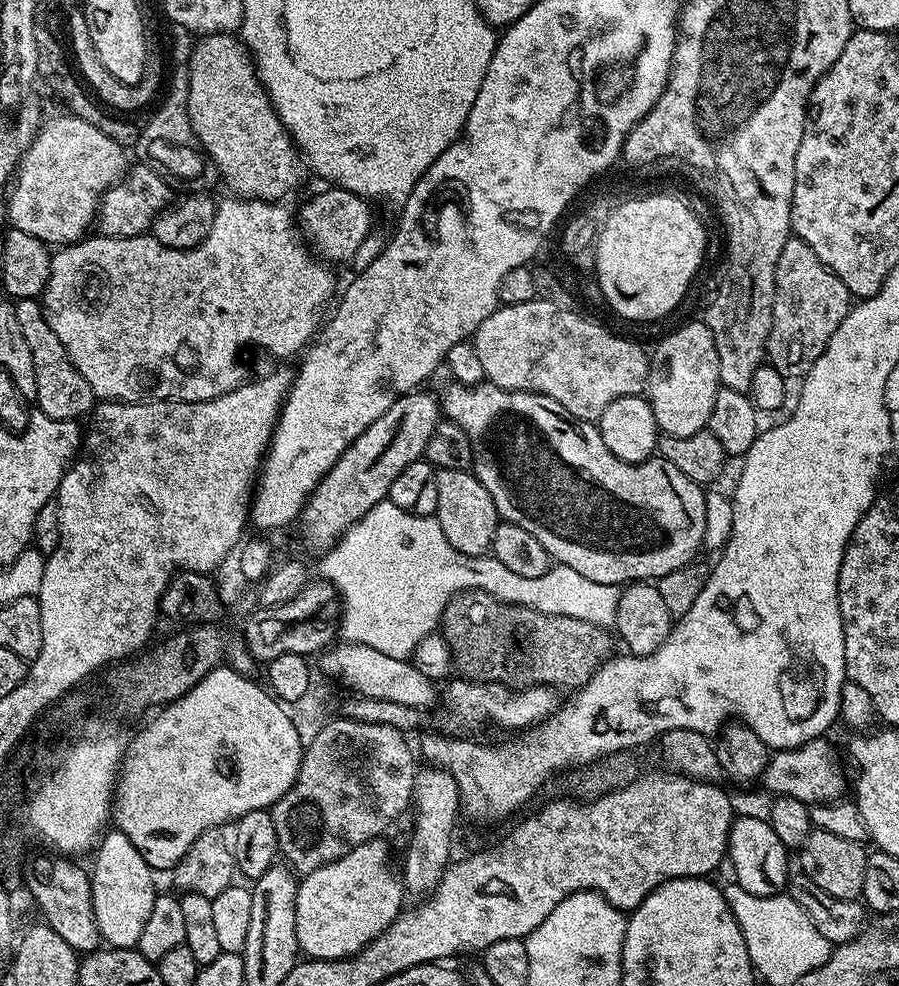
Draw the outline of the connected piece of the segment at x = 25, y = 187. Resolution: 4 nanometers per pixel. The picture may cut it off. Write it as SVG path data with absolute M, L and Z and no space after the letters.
M71 114L63 115L49 124L47 121L37 131L36 137L32 139L32 145L25 150L23 158L20 159L20 166L14 173L14 183L7 193L7 223L49 246L74 244L89 235L88 227L91 224L93 227L100 211L100 197L107 188L122 179L130 164L130 160L124 157L125 145L114 142L114 138L102 134L98 126L90 126L90 122L82 118Z

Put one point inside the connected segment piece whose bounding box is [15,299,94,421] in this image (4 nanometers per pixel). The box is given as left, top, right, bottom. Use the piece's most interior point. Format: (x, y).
(61, 393)

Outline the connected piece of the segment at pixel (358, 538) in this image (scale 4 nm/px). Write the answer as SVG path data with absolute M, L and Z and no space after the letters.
M389 500L374 506L374 510L354 522L343 538L323 553L319 560L319 575L336 588L342 605L338 612L338 625L344 635L341 637L347 643L368 646L370 650L378 650L399 660L411 657L422 638L433 635L441 627L443 611L461 592L479 589L488 592L501 604L521 604L547 616L578 618L578 622L590 622L590 626L611 629L616 623L622 591L621 585L594 582L578 574L578 570L570 570L570 566L565 564L549 567L542 578L522 578L522 574L514 574L514 570L502 566L502 562L495 558L481 558L454 550L454 546L446 542L446 534L442 534L442 526L435 516L406 514L406 510L398 510L398 506Z

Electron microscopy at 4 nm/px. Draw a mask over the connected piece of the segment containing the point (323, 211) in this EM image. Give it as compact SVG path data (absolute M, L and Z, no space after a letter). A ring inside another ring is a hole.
M331 186L316 196L316 204L308 204L302 216L302 232L313 253L325 261L352 260L360 252L360 247L372 232L372 208L365 197L350 190ZM372 207L372 208L371 208Z

